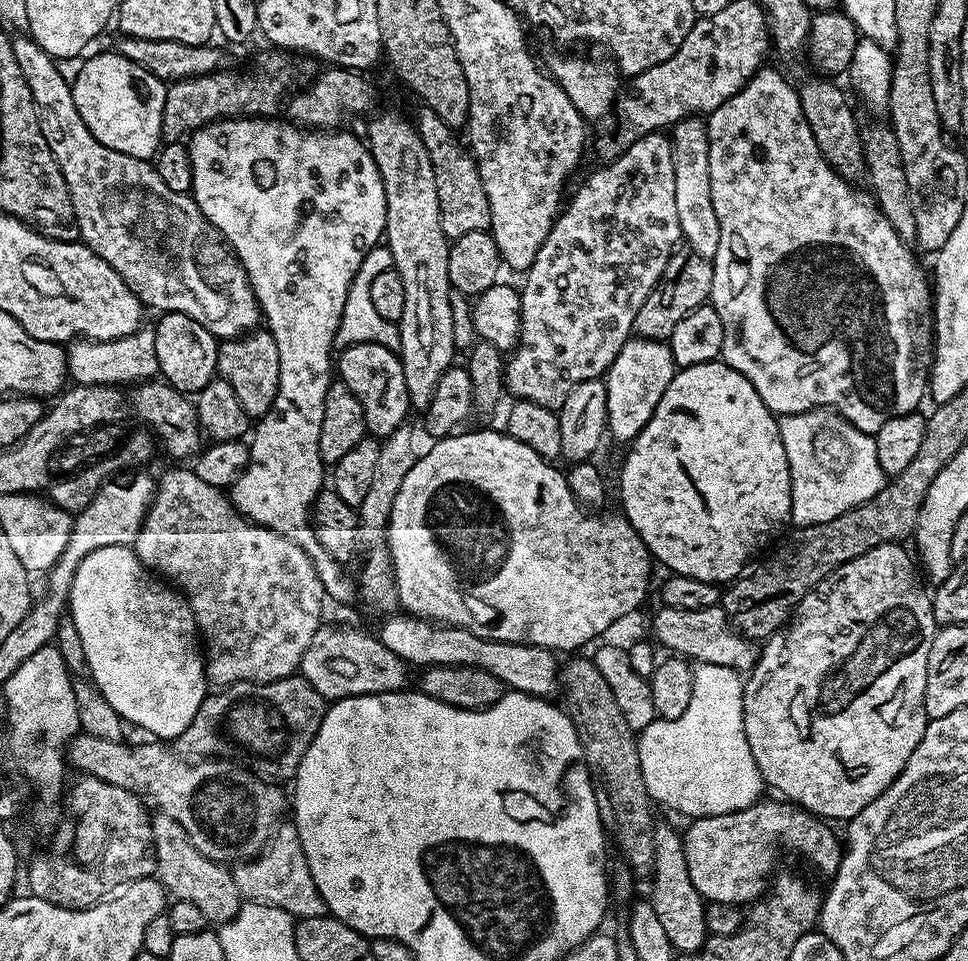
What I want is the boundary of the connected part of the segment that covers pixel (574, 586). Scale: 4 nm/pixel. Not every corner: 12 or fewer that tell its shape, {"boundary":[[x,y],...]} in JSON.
{"boundary":[[507,431],[437,439],[400,608],[572,654],[647,598],[623,514]]}

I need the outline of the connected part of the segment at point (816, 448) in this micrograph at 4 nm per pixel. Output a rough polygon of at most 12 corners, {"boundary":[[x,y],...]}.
{"boundary":[[815,408],[778,423],[793,525],[883,490],[875,435]]}

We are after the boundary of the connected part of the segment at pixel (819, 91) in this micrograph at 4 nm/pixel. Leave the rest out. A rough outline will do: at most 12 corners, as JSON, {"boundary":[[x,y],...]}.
{"boundary":[[837,81],[795,90],[818,150],[843,180],[866,172],[861,125]]}

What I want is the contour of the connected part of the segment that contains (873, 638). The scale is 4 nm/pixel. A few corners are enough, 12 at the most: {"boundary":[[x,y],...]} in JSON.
{"boundary":[[900,542],[763,641],[769,789],[853,820],[929,722],[938,625]]}

